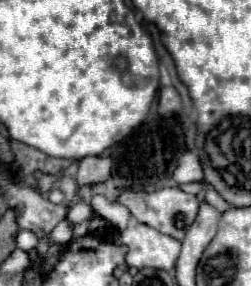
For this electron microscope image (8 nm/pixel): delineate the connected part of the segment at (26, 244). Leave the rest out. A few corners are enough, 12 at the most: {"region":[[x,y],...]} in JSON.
{"region":[[20,229],[16,243],[20,249],[36,249],[38,237],[32,231]]}

